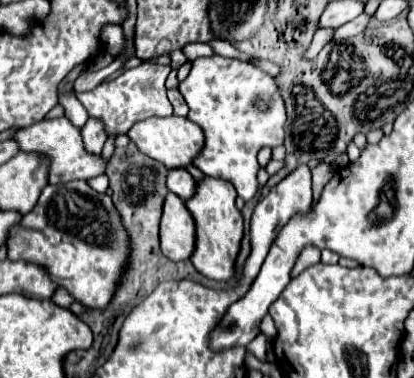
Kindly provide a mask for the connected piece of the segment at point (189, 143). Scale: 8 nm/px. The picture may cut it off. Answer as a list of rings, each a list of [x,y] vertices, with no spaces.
[[[153,117],[153,119],[145,119],[141,123],[135,123],[127,135],[133,139],[133,143],[137,143],[139,151],[165,163],[169,169],[173,167],[187,167],[193,163],[197,151],[201,151],[203,147],[203,135],[199,131],[199,127],[195,123],[191,123],[187,117]]]

